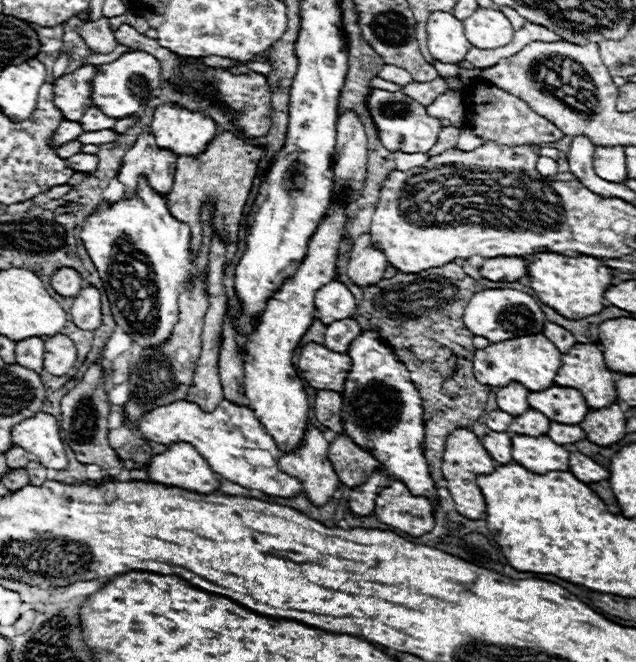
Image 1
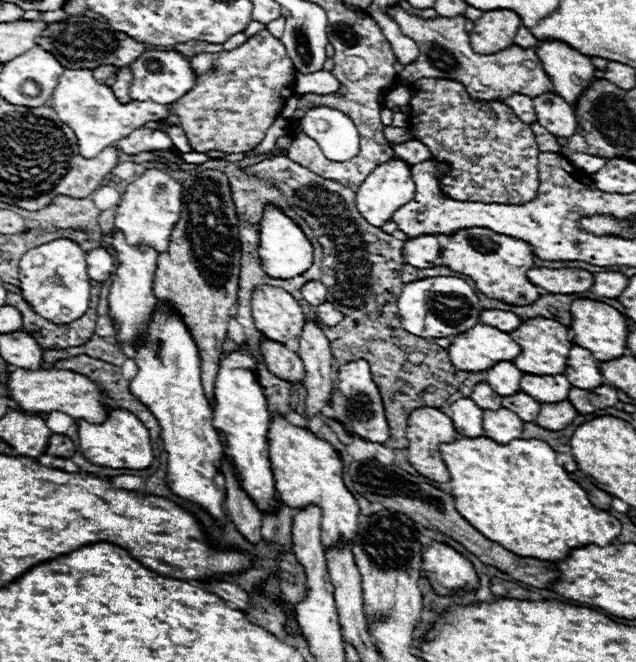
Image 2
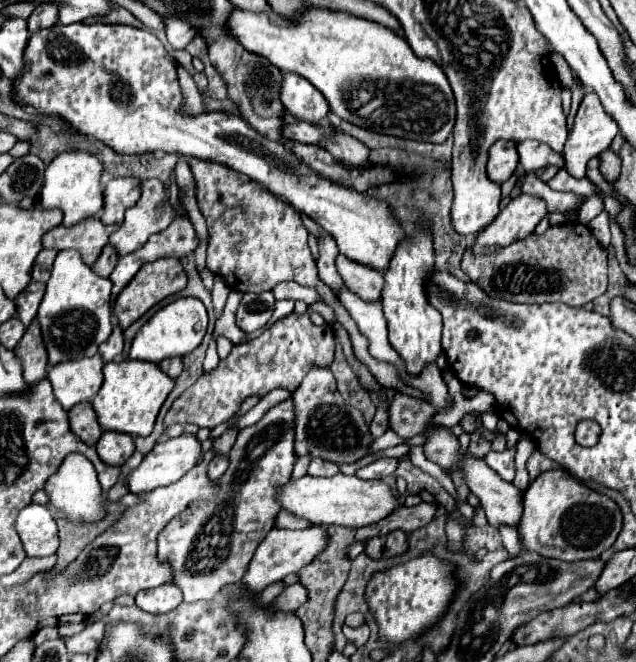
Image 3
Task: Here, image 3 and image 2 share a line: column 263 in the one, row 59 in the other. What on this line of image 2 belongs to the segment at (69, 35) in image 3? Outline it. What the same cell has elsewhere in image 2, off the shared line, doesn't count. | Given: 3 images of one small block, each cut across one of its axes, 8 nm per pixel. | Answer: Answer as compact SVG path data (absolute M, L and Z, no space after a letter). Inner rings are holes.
M146 50L140 58L136 58L132 64L128 64L132 72L130 82L130 98L142 100L142 102L156 102L156 104L172 104L180 96L184 96L194 86L194 74L186 60L186 56L178 52L158 52L158 50Z

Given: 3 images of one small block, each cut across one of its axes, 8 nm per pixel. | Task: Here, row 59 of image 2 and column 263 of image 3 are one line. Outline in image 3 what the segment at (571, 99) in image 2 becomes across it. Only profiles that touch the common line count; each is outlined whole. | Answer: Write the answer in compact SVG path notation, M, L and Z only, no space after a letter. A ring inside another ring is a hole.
M308 526L302 530L278 530L272 528L270 534L260 542L256 554L248 566L248 572L242 578L242 584L248 586L252 592L262 592L268 584L286 578L288 574L302 570L316 558L316 554L324 552L328 546L328 528L326 526Z

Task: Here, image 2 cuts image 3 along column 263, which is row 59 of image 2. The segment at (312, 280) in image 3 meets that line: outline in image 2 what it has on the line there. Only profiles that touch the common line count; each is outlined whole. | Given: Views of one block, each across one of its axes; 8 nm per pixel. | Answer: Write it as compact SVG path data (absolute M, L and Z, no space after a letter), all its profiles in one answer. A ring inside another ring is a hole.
M268 30L258 32L256 36L248 38L242 46L234 50L224 50L218 54L196 54L188 58L190 68L194 70L196 82L194 88L172 102L168 106L172 116L180 118L180 124L190 140L190 146L194 152L208 152L208 150L222 150L228 154L236 152L250 152L254 150L262 140L266 130L272 126L272 122L278 118L280 110L284 108L286 100L294 96L296 92L296 70L286 54L286 48L282 40L274 38Z

